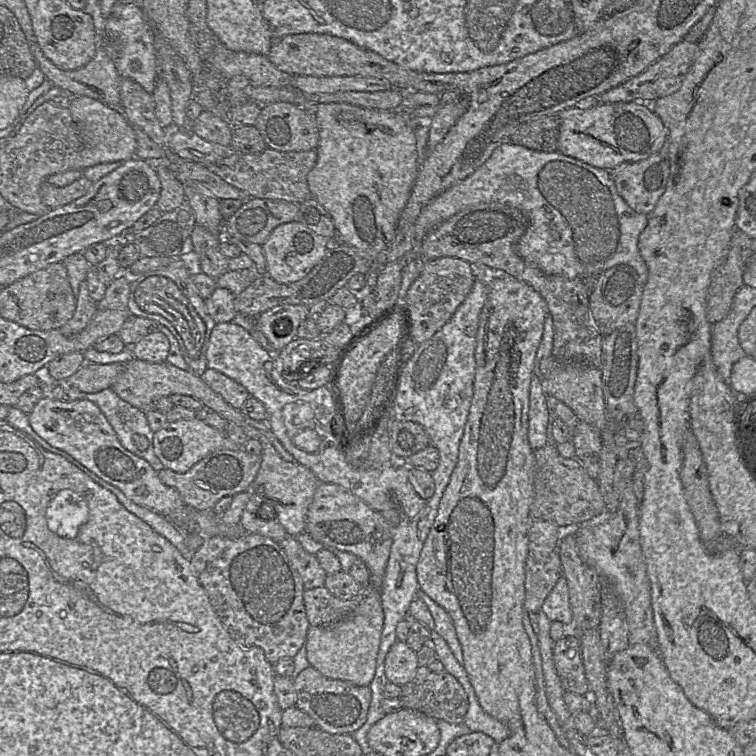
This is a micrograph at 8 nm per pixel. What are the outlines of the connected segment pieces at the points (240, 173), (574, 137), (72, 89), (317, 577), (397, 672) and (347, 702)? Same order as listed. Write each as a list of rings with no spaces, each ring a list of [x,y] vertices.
[[[267,147],[257,154],[231,152],[229,156],[218,162],[203,165],[228,184],[246,193],[248,197],[300,204],[311,198],[307,176],[316,165],[317,158],[316,149],[281,152]]]
[[[655,101],[600,103],[588,109],[574,106],[566,108],[558,114],[552,114],[558,115],[560,119],[557,151],[593,167],[608,171],[624,162],[646,159],[660,151],[667,142],[667,129],[659,116],[653,112],[654,103]]]
[[[31,43],[31,53],[37,67],[50,80],[53,86],[69,91],[72,96],[87,96],[96,99],[108,106],[121,106],[120,98],[120,75],[114,66],[112,57],[99,45],[94,58],[84,67],[77,70],[62,70],[55,66],[42,52],[38,43]]]
[[[286,536],[279,541],[291,564],[299,573],[304,588],[313,589],[325,584],[327,573],[319,564],[316,556],[307,552],[295,536]]]
[[[397,640],[385,658],[385,674],[389,682],[403,686],[416,675],[419,667],[417,654],[405,641]]]
[[[312,666],[292,679],[296,691],[295,706],[313,719],[314,726],[328,733],[353,734],[365,723],[371,703],[369,686],[356,686],[349,681],[325,677]]]

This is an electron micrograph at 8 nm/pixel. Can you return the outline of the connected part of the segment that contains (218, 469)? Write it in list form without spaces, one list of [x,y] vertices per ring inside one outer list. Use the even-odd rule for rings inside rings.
[[[244,449],[215,450],[196,463],[186,473],[174,472],[163,468],[158,471],[159,479],[176,489],[183,501],[196,510],[210,510],[225,496],[234,496],[251,489],[262,461],[261,455],[251,455]]]

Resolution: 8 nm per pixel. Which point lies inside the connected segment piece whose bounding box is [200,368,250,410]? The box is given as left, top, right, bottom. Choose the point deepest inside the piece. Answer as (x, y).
(233, 393)

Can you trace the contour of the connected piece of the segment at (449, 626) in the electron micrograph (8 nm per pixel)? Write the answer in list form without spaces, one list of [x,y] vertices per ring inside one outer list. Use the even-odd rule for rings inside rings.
[[[422,589],[417,591],[416,598],[420,598],[427,605],[434,619],[434,630],[445,639],[457,661],[463,665],[462,647],[448,612],[431,599]]]

